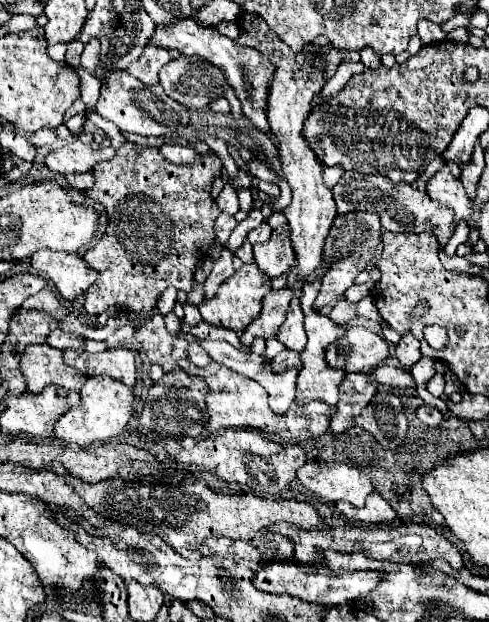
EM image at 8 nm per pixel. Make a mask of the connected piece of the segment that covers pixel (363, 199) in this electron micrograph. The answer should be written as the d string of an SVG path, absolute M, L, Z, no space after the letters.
M345 170L341 180L331 188L331 192L333 192L333 198L337 202L339 214L357 212L357 210L371 210L371 212L379 214L383 228L389 232L403 232L403 234L431 232L437 238L439 248L445 248L449 238L455 232L455 222L453 222L451 210L439 206L425 192L417 190L413 184L407 184L407 182L395 184L393 180L389 180L385 176L359 174L355 170Z

